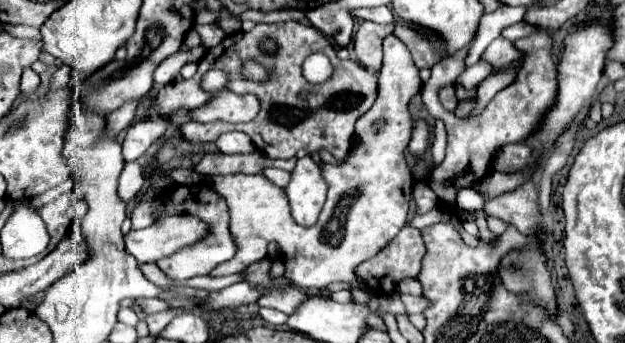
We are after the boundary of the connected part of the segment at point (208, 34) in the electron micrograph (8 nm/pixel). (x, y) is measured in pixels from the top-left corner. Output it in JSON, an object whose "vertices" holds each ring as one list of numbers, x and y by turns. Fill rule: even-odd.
{"vertices":[[209,23,209,25,193,25,193,31,197,31,199,33,199,37,201,37,201,43,203,43,203,47,205,49,211,49,211,47,215,47,215,45,219,45,221,41,223,41,223,37,225,37,225,33,219,29,219,25,215,25,215,23]]}

